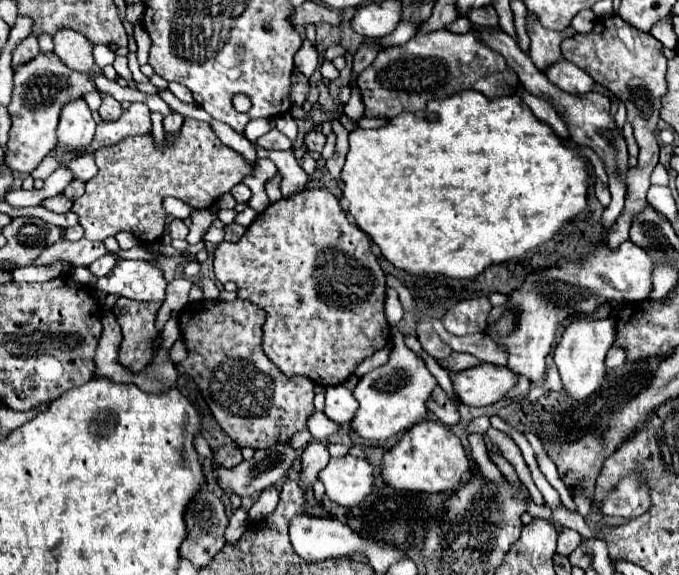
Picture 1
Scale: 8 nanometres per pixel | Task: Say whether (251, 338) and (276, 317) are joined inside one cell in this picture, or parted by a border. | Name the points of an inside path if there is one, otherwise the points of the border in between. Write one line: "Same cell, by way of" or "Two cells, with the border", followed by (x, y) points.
Two cells, with the border (251, 303), (254, 303), (257, 307), (262, 307), (266, 313), (266, 319), (262, 326), (264, 331), (261, 347), (265, 355), (270, 359)

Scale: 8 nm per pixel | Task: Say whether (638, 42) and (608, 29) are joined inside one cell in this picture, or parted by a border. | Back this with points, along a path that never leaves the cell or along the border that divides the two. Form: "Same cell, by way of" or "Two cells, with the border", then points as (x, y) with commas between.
Same cell, by way of (640, 51), (634, 63)

